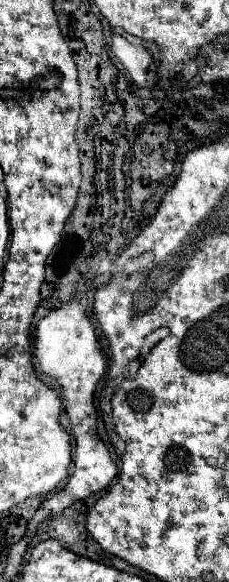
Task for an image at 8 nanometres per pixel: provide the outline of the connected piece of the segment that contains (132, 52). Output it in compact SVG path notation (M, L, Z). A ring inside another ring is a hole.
M113 35L111 41L111 51L115 53L115 57L129 73L133 83L142 86L144 74L149 70L151 65L151 51L147 51L145 47L135 47L131 45L125 37L121 35Z

